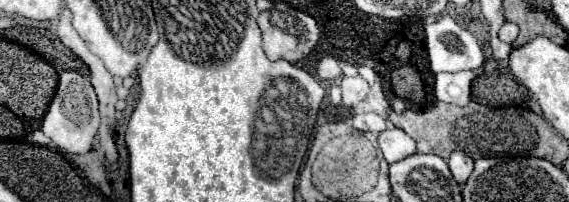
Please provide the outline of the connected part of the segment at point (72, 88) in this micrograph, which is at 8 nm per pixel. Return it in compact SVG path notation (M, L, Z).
M63 71L61 75L58 75L57 73L55 97L53 95L53 101L51 101L51 105L47 105L47 110L48 108L49 111L45 111L45 113L43 113L43 117L39 117L37 120L41 120L41 127L39 129L43 131L47 137L51 137L51 139L53 139L52 148L58 150L62 154L86 154L87 151L93 147L95 133L97 133L97 129L99 129L99 121L101 121L101 119L99 119L99 101L97 101L97 95L95 95L95 91L93 91L93 85L91 85L89 77L85 77L85 75L77 73L77 71Z

